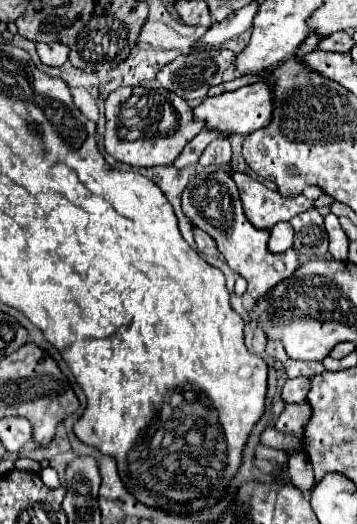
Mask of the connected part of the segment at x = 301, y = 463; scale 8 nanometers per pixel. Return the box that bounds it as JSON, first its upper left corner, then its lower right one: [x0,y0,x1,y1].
[288,452,314,494]

